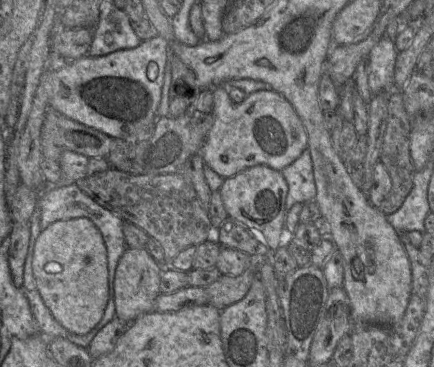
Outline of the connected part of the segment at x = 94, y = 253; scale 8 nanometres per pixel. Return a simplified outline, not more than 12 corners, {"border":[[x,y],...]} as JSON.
{"border":[[92,221],[42,230],[32,269],[43,302],[83,335],[108,301]]}

